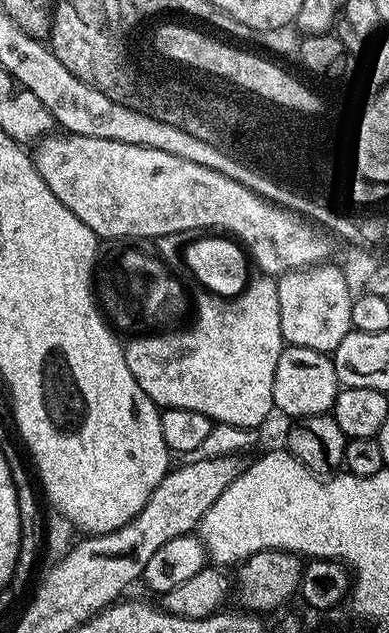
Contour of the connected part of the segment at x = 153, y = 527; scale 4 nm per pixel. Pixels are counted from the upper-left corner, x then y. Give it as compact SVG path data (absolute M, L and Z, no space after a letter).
M242 455L208 458L203 461L187 460L187 465L171 468L166 478L159 483L148 503L142 508L140 515L129 525L125 525L126 533L134 533L138 529L138 537L142 537L142 562L148 563L146 557L152 559L164 543L177 537L193 534L202 524L202 516L224 495L224 491L246 469L247 458Z

